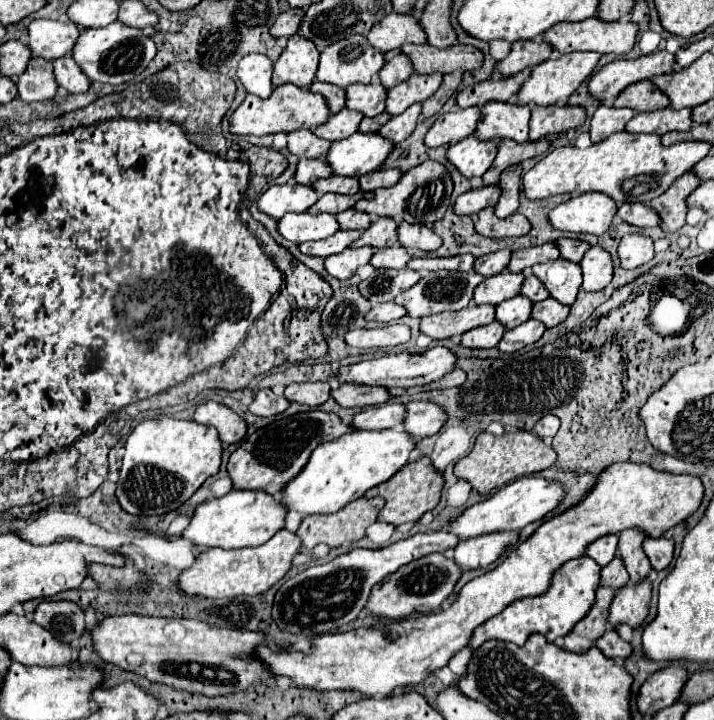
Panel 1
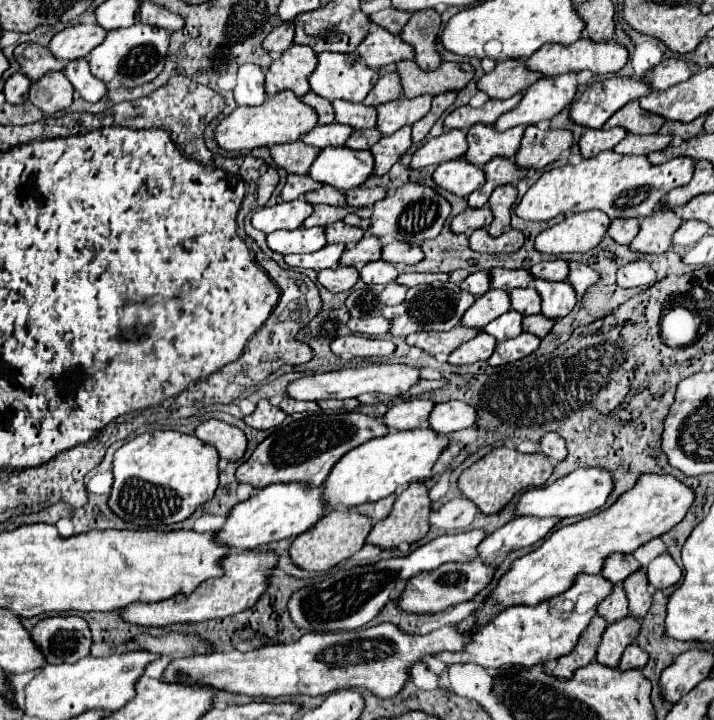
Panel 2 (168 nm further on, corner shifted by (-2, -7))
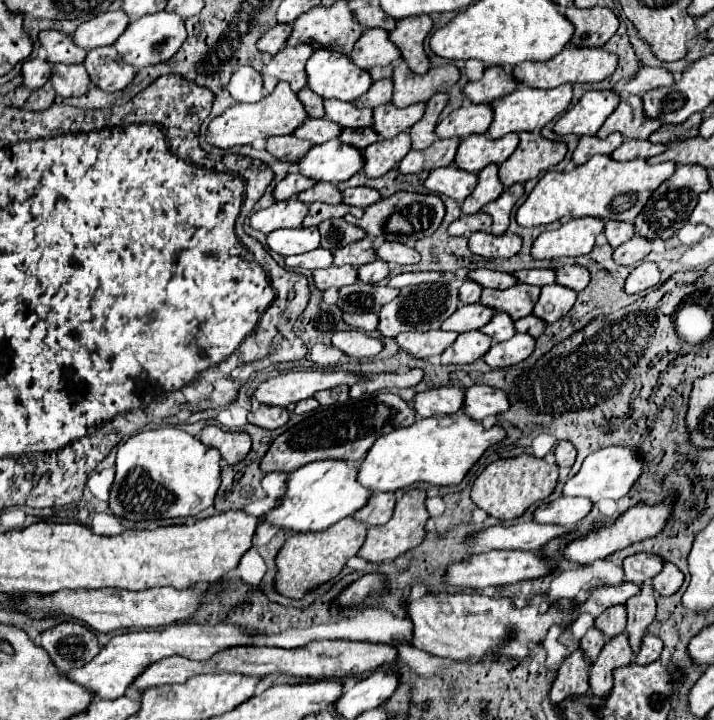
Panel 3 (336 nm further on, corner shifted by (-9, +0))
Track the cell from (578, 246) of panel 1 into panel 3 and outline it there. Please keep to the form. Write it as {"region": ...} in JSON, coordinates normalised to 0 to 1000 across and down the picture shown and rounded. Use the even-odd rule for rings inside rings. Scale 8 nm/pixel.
{"region":[[[737,374],[737,376],[725,376],[720,382],[725,385],[725,390],[739,393],[739,396],[762,399],[768,393],[776,393],[776,374]]]}

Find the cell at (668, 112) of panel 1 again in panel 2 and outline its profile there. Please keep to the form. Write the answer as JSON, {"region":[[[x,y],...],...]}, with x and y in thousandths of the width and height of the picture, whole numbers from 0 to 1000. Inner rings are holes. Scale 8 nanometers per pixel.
{"region":[[[878,186],[859,208],[864,214],[898,214],[906,217],[920,208],[931,208],[940,200],[940,189],[912,186],[912,189],[895,189],[895,186]]]}

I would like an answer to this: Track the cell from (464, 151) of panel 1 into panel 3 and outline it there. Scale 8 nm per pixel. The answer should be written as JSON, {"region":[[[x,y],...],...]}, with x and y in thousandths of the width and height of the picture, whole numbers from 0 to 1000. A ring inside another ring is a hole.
{"region":[[[636,226],[630,232],[613,232],[608,238],[602,238],[599,249],[594,251],[597,263],[613,271],[627,271],[633,276],[639,276],[641,282],[647,282],[667,260],[669,254],[669,243],[650,238],[644,232],[636,232]]]}

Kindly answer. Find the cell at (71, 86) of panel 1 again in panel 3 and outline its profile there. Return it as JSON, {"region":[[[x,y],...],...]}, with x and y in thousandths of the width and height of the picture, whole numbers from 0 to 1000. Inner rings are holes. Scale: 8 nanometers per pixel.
{"region":[[[160,65],[123,71],[115,90],[126,104],[126,113],[143,126],[168,126],[188,110],[188,96],[165,82]]]}

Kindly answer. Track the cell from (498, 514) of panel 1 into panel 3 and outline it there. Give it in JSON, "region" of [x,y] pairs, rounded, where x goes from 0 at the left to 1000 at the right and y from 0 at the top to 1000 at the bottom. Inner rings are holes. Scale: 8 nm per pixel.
{"region":[[[849,621],[818,638],[812,654],[790,671],[787,688],[790,690],[821,690],[829,699],[838,699],[843,693],[868,693],[882,682],[882,676],[888,674],[888,665],[894,665],[894,660],[896,660],[896,654],[899,654],[899,643],[888,624]]]}

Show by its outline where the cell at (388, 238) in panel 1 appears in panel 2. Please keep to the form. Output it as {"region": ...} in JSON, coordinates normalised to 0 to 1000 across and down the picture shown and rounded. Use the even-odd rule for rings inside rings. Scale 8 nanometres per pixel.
{"region":[[[511,325],[497,342],[486,342],[480,350],[480,358],[475,358],[478,369],[494,369],[494,372],[506,372],[517,364],[525,364],[534,358],[534,333]]]}

